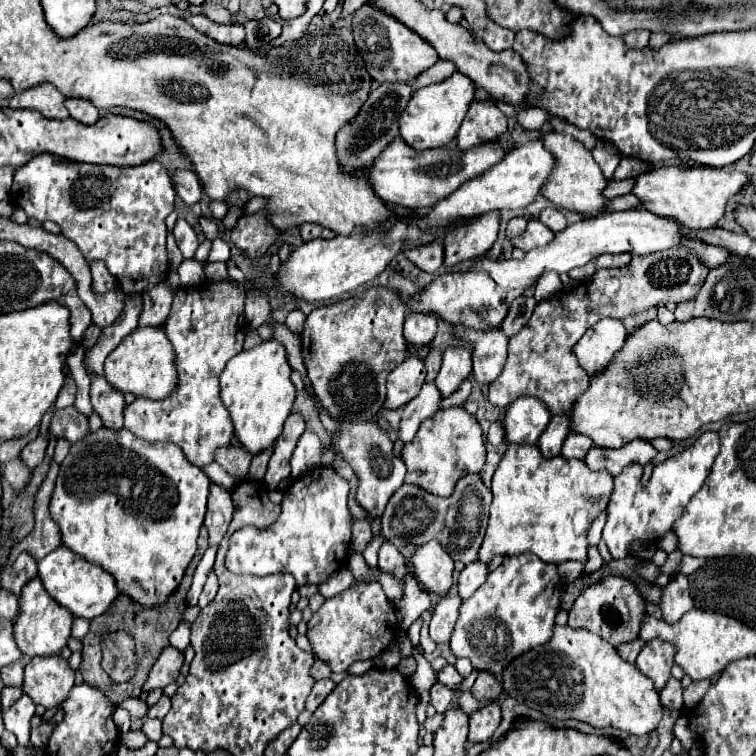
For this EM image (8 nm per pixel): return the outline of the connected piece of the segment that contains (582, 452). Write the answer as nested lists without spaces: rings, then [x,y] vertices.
[[[569,433],[565,443],[563,443],[563,449],[561,449],[561,455],[563,457],[577,457],[577,459],[585,459],[585,455],[589,453],[589,449],[593,447],[593,441],[581,433]]]

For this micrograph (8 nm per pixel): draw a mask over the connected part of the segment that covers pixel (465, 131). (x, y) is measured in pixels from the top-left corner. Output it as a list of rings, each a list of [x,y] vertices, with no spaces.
[[[493,99],[473,101],[463,125],[457,133],[457,145],[461,151],[471,149],[477,143],[493,141],[507,131],[507,117],[499,111]]]

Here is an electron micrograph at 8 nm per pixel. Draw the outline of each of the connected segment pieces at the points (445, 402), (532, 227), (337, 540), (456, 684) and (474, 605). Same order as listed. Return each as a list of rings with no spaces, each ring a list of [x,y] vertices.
[[[469,379],[464,380],[456,392],[441,401],[439,409],[443,410],[452,406],[463,405],[469,397],[471,389],[472,386]]]
[[[531,219],[527,229],[523,231],[523,235],[513,241],[513,247],[519,247],[523,251],[533,251],[533,249],[549,245],[549,241],[553,241],[553,237],[555,237],[555,233],[547,225],[543,225],[537,219]]]
[[[317,467],[305,477],[293,481],[281,501],[281,515],[269,529],[243,527],[229,539],[225,567],[233,573],[271,575],[289,571],[297,587],[325,583],[335,571],[345,567],[351,545],[353,517],[347,507],[349,483],[331,467]]]
[[[447,665],[445,669],[441,669],[441,671],[437,673],[437,679],[439,679],[439,683],[443,683],[445,687],[449,687],[451,691],[457,691],[457,689],[461,687],[461,683],[465,681],[465,679],[457,673],[457,669],[455,669],[453,665]]]
[[[533,553],[505,557],[505,561],[489,573],[477,593],[463,601],[451,637],[451,651],[455,657],[469,657],[475,669],[489,671],[493,675],[501,673],[513,657],[551,639],[561,593],[563,581],[557,565],[543,563],[539,557],[533,557]]]

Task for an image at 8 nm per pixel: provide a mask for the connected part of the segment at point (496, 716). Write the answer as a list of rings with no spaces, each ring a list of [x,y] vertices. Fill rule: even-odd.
[[[487,703],[469,717],[469,741],[483,743],[501,723],[501,709],[497,703]]]

